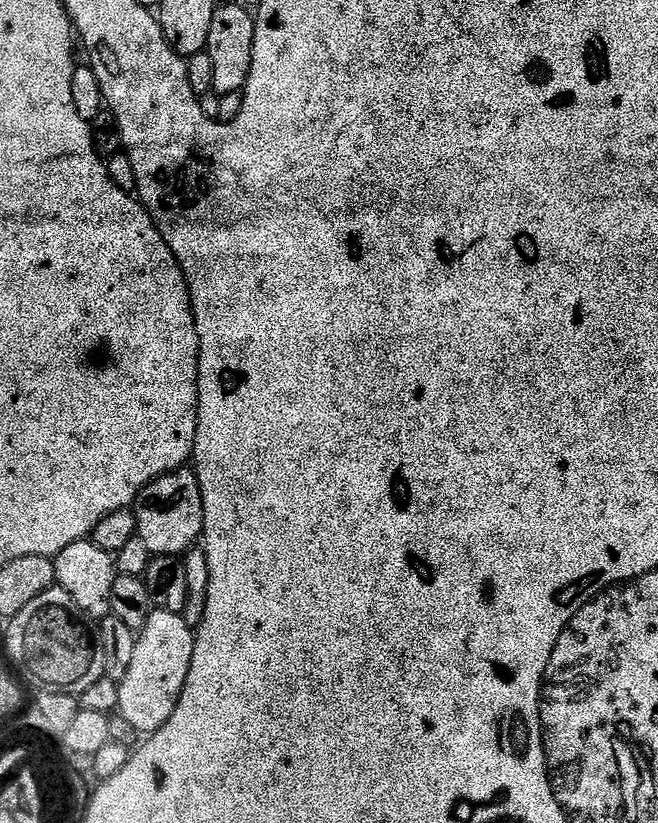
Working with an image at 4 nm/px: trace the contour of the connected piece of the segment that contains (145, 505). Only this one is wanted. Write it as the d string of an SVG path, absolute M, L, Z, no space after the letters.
M182 467L154 478L140 491L134 505L136 536L153 556L179 556L197 547L204 535L204 503L195 471Z

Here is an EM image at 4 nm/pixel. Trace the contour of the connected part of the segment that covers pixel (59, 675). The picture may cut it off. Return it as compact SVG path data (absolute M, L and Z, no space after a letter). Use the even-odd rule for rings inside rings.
M54 586L34 602L30 602L16 616L12 617L8 628L8 652L12 655L14 663L20 667L20 672L28 680L37 684L37 689L49 692L65 692L67 695L80 697L89 686L94 686L105 676L104 667L106 658L102 654L102 638L100 637L97 625L88 615L78 607L78 602L66 594L66 590Z

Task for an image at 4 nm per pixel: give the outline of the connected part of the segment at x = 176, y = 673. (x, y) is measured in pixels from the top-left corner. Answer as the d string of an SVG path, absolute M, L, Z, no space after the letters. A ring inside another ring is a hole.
M156 608L150 614L146 626L136 638L134 659L126 669L126 678L118 681L120 686L120 706L118 715L126 718L139 734L157 732L182 698L186 686L186 674L190 674L190 662L194 658L194 629L186 626L183 615L179 612L167 612Z

